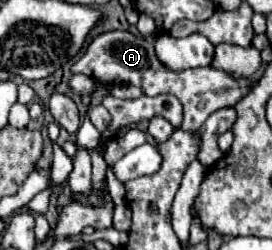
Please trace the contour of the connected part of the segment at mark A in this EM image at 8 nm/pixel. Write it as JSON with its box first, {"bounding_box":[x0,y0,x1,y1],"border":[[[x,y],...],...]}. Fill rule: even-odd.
{"bounding_box":[71,30,253,134],"border":[[[111,30],[95,36],[85,54],[71,66],[73,74],[85,74],[89,78],[95,78],[103,86],[117,86],[117,84],[133,84],[141,88],[145,96],[159,96],[159,94],[173,94],[181,100],[185,118],[183,118],[183,130],[197,134],[203,126],[203,122],[219,108],[237,104],[247,90],[253,86],[247,78],[235,80],[223,70],[215,70],[211,66],[205,68],[187,68],[187,70],[171,70],[163,66],[155,56],[155,46],[151,38],[133,36],[125,30]]]}

